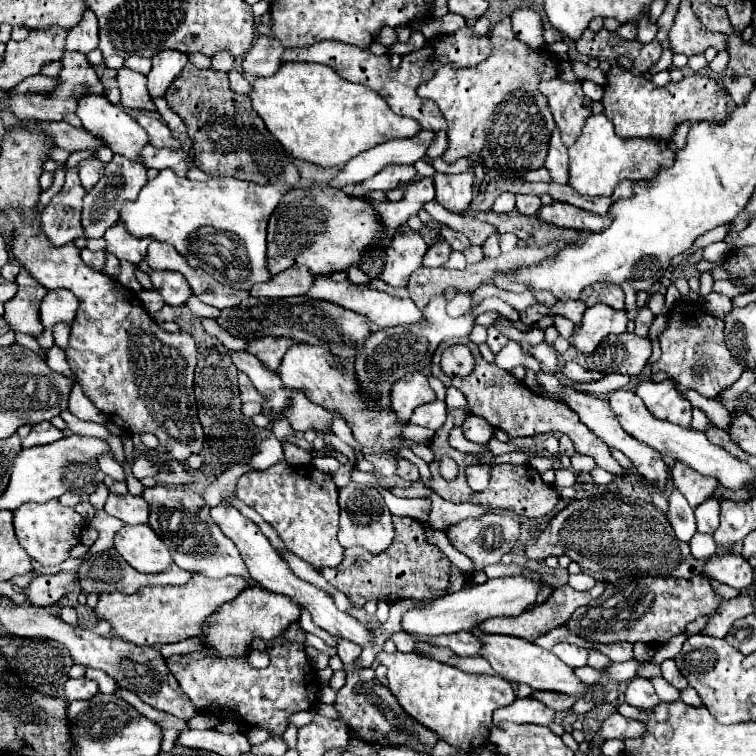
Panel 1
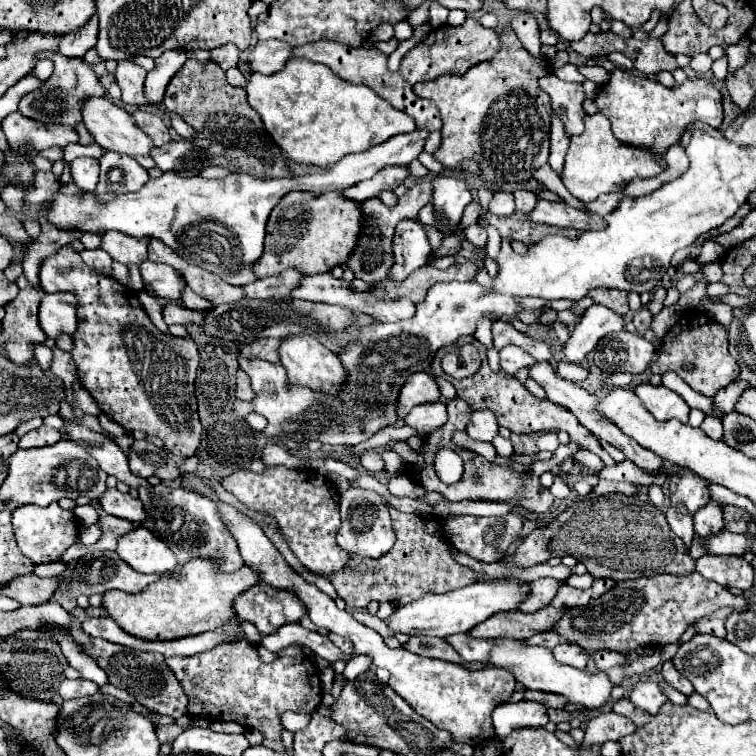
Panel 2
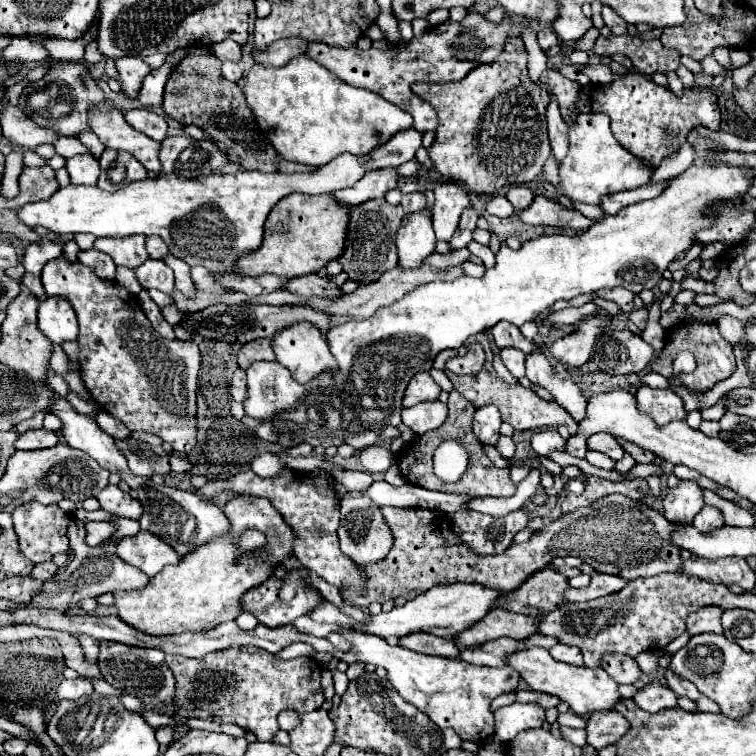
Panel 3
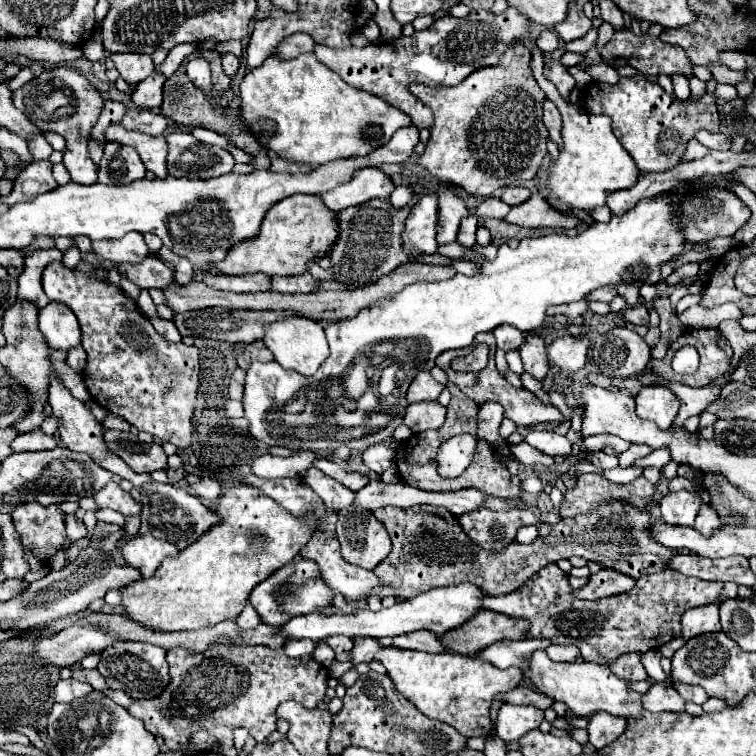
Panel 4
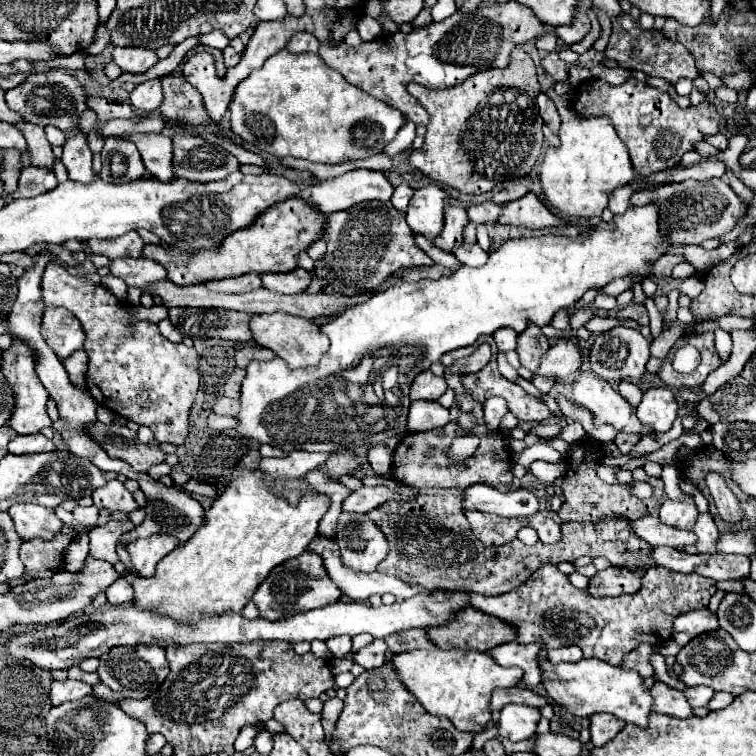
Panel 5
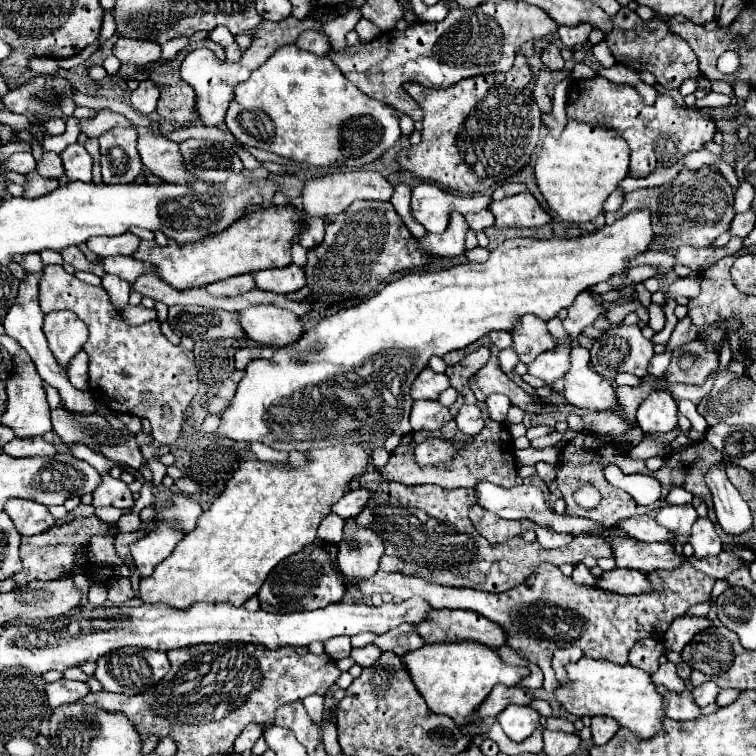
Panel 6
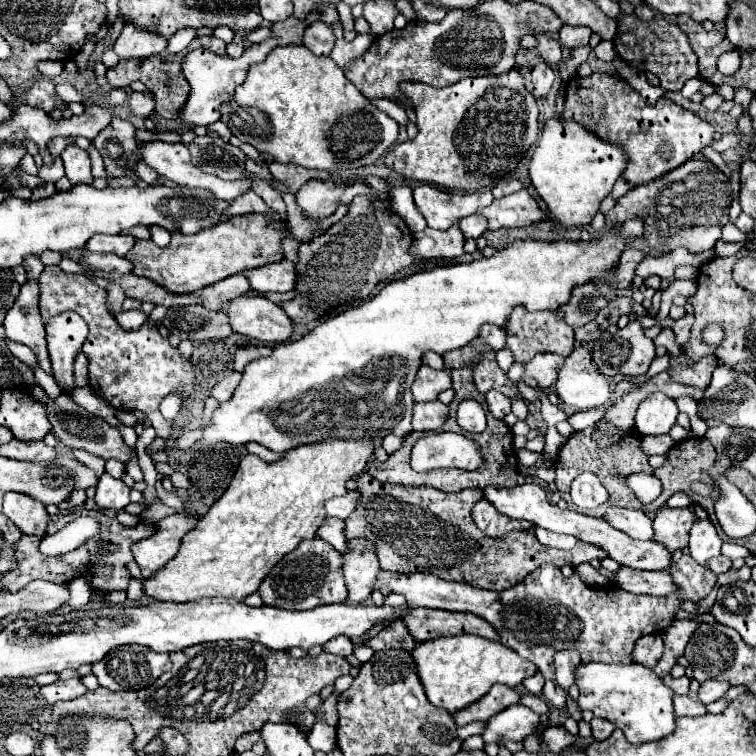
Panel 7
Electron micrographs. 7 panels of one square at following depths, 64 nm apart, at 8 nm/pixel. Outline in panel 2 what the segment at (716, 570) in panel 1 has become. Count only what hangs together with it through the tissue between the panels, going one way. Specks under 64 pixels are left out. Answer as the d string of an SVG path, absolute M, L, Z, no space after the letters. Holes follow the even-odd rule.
M702 556L696 560L696 572L726 588L750 590L754 568L742 556Z

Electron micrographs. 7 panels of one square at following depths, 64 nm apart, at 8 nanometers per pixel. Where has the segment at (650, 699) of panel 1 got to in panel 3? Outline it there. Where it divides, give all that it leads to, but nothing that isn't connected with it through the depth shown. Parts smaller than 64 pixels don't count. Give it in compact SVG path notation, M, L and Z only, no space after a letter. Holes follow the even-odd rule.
M656 680L646 684L646 686L642 686L634 694L632 700L636 702L638 708L642 708L646 712L652 712L652 714L656 714L658 710L674 708L676 706L676 694L670 688L666 688L660 682L656 682Z

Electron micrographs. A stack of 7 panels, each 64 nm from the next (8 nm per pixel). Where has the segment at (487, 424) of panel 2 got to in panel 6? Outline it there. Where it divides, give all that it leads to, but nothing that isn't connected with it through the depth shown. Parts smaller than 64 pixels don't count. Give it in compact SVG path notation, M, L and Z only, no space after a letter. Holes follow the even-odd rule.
M492 394L492 396L486 400L486 406L488 406L488 416L490 416L490 420L494 420L494 422L504 422L506 412L508 412L508 408L510 408L506 396Z

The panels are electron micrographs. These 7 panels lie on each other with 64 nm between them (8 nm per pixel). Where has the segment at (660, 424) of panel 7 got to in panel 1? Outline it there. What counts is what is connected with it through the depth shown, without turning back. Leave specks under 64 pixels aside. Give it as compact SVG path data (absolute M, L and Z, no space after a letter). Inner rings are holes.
M672 380L664 382L640 382L636 394L644 400L650 414L658 420L668 420L672 424L690 426L692 406L684 392L676 388Z

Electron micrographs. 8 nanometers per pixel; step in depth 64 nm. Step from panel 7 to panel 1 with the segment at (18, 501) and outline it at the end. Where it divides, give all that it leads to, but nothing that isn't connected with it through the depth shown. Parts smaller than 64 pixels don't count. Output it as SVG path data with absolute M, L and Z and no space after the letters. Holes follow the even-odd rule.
M48 500L46 504L26 502L14 510L14 530L18 542L28 556L40 564L54 566L70 556L70 550L80 544L84 528L84 518L74 508L62 506L58 500Z

